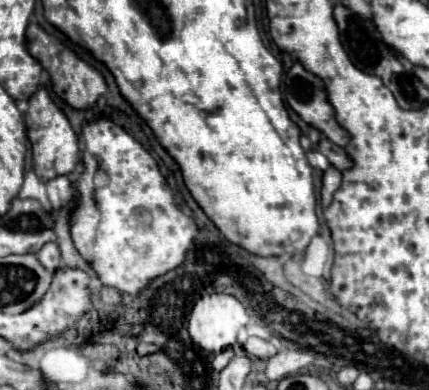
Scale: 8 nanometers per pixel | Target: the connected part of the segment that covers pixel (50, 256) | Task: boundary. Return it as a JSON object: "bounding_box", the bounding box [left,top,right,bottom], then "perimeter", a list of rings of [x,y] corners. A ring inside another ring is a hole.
{"bounding_box":[36,243,60,273],"perimeter":[[[46,243],[38,253],[36,253],[38,261],[50,271],[54,273],[60,267],[60,249],[56,243]]]}

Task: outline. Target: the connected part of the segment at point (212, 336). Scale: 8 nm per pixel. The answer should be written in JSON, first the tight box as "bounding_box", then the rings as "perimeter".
{"bounding_box":[188,293,250,353],"perimeter":[[[214,293],[214,295],[204,295],[192,309],[190,323],[188,323],[188,333],[194,343],[198,343],[204,351],[210,353],[220,353],[226,347],[232,347],[236,343],[238,331],[248,323],[250,315],[246,307],[232,295],[226,293]]]}

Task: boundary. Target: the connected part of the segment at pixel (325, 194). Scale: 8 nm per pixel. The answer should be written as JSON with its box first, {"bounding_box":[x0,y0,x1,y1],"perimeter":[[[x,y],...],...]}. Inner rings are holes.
{"bounding_box":[322,169,342,209],"perimeter":[[[326,169],[324,177],[322,177],[322,207],[326,209],[332,201],[332,195],[336,193],[336,189],[342,183],[342,173],[338,169]]]}

